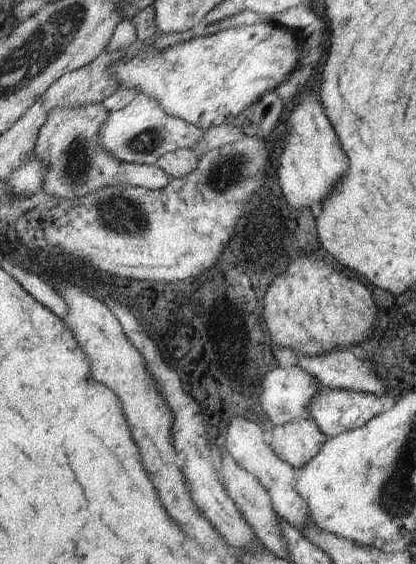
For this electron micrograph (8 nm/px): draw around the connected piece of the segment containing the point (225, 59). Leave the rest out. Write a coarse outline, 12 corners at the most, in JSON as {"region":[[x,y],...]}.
{"region":[[281,25],[144,49],[111,72],[209,130],[290,79]]}

